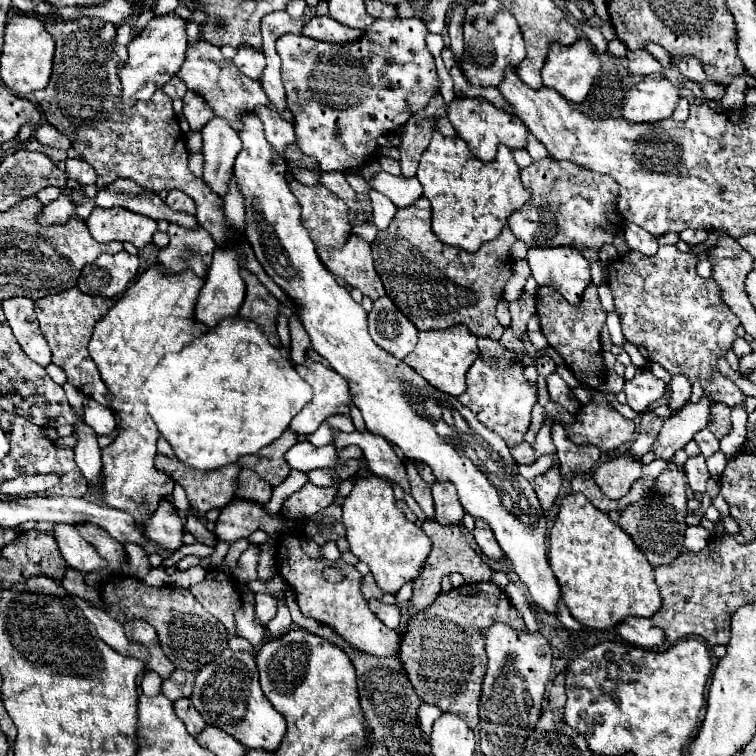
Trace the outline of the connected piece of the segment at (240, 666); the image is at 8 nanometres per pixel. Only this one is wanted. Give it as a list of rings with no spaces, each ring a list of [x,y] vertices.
[[[222,652],[212,664],[208,664],[208,668],[202,668],[196,674],[196,684],[190,700],[202,714],[206,724],[224,730],[248,750],[258,748],[276,752],[282,736],[286,734],[286,720],[268,702],[258,684],[258,672],[252,652]]]

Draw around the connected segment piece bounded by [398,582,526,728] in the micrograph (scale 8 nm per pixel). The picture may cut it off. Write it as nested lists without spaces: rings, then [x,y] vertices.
[[[494,582],[462,584],[448,594],[440,594],[432,608],[412,618],[408,632],[402,636],[398,656],[416,688],[416,694],[422,696],[424,702],[438,706],[442,712],[460,716],[470,728],[480,720],[478,698],[486,668],[484,632],[494,622],[522,624],[522,632],[526,632],[522,616]]]

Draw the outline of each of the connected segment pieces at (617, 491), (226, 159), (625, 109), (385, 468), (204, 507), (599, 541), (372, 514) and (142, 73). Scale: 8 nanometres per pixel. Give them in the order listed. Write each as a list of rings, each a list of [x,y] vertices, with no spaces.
[[[626,452],[620,458],[600,464],[594,474],[594,482],[598,484],[602,494],[606,494],[610,500],[618,500],[628,494],[632,482],[640,478],[640,472],[642,472],[640,460],[632,460],[630,454]]]
[[[218,116],[212,118],[202,128],[204,140],[204,174],[202,180],[208,184],[212,192],[224,196],[228,192],[228,180],[232,176],[232,164],[236,154],[242,148],[242,140],[234,128],[226,120]]]
[[[640,80],[628,90],[622,104],[622,116],[634,124],[658,122],[672,116],[678,98],[680,90],[668,80]]]
[[[368,430],[364,432],[350,432],[350,434],[340,434],[336,440],[334,440],[334,446],[336,446],[336,452],[344,450],[346,446],[360,446],[362,452],[364,452],[364,458],[370,466],[370,470],[376,474],[376,476],[386,476],[390,478],[392,482],[396,482],[404,492],[410,490],[410,484],[406,480],[406,468],[404,464],[400,462],[400,458],[396,456],[392,444],[388,440],[384,440],[382,436],[378,434],[372,434]]]
[[[156,456],[156,470],[168,474],[176,484],[186,490],[190,510],[204,516],[212,508],[224,508],[230,504],[236,492],[236,476],[240,472],[238,464],[228,464],[216,472],[192,472],[184,468],[180,460]]]
[[[580,494],[562,500],[560,514],[550,530],[550,568],[560,584],[570,614],[586,628],[610,630],[630,616],[652,618],[662,608],[654,570],[634,540]]]
[[[372,476],[358,478],[350,496],[344,500],[344,526],[350,542],[350,552],[366,562],[378,588],[384,594],[396,594],[406,582],[416,580],[430,550],[432,542],[420,526],[406,520],[394,504],[394,492],[388,482]]]
[[[176,14],[152,18],[146,30],[128,44],[128,60],[118,70],[118,78],[122,84],[122,96],[118,108],[130,108],[138,100],[150,100],[152,94],[160,90],[180,70],[186,48],[188,48],[186,20],[178,18]]]

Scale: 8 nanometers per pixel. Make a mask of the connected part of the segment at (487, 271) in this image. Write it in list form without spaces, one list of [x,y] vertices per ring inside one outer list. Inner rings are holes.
[[[420,196],[412,206],[400,208],[396,212],[396,216],[392,218],[388,230],[378,232],[376,240],[372,242],[374,268],[384,282],[388,298],[394,300],[394,304],[400,308],[400,312],[418,330],[444,330],[444,328],[450,328],[456,324],[466,324],[468,330],[476,338],[498,340],[502,336],[504,328],[498,324],[494,310],[502,298],[504,284],[506,284],[508,276],[512,276],[512,262],[510,262],[508,248],[516,242],[516,238],[512,236],[512,232],[508,232],[504,228],[496,240],[486,242],[478,252],[468,254],[464,250],[440,244],[440,240],[436,240],[434,232],[430,230],[430,216],[432,216],[430,202],[424,196]]]

